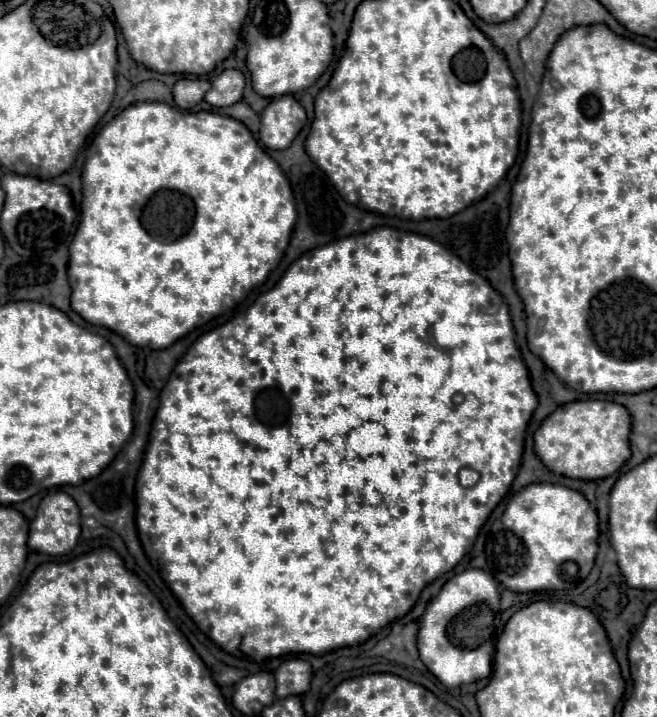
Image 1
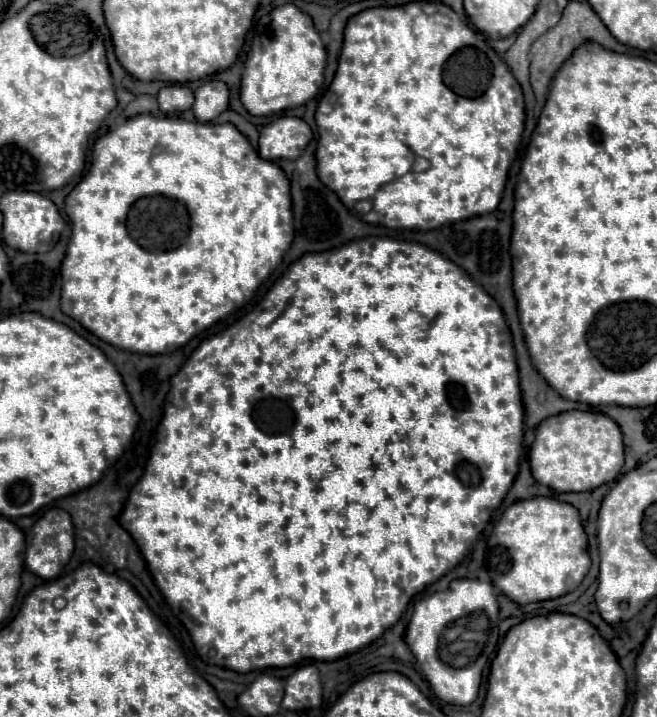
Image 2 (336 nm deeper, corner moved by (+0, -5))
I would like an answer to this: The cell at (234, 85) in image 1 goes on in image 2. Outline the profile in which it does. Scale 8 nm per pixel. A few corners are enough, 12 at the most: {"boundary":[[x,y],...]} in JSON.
{"boundary":[[223,81],[195,91],[193,113],[207,123],[229,107]]}

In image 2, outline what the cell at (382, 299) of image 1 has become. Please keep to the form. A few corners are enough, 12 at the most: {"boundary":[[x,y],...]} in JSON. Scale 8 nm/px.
{"boundary":[[375,236],[171,377],[121,523],[205,663],[335,661],[471,553],[503,311]]}

